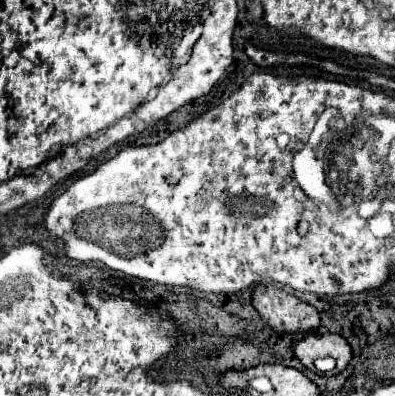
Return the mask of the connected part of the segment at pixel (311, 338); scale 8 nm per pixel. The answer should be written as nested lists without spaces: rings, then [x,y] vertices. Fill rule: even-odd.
[[[311,333],[311,335],[307,335],[305,339],[301,339],[299,343],[295,343],[293,349],[295,349],[295,355],[301,359],[301,363],[303,363],[309,371],[315,371],[315,373],[321,373],[321,375],[327,375],[327,377],[345,371],[345,369],[349,367],[351,359],[353,359],[353,349],[351,349],[349,341],[347,341],[345,337],[341,337],[341,335],[337,335],[337,333]],[[323,357],[333,357],[333,359],[337,361],[337,365],[335,365],[333,371],[325,371],[325,373],[323,373],[323,371],[319,371],[319,369],[315,367],[315,361],[317,361],[317,359],[323,359]]]

